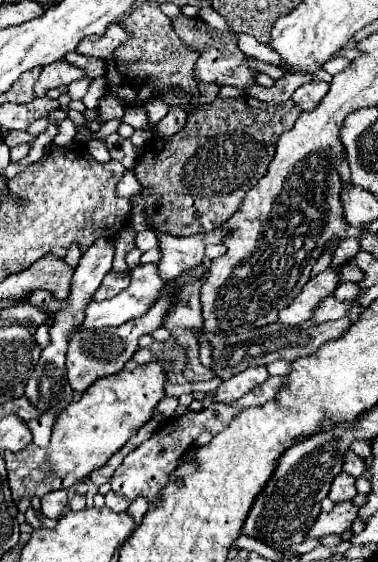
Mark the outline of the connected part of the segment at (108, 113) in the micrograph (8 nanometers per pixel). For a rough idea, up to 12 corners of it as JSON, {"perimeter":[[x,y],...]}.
{"perimeter":[[118,96],[100,98],[102,122],[122,118],[124,102]]}

